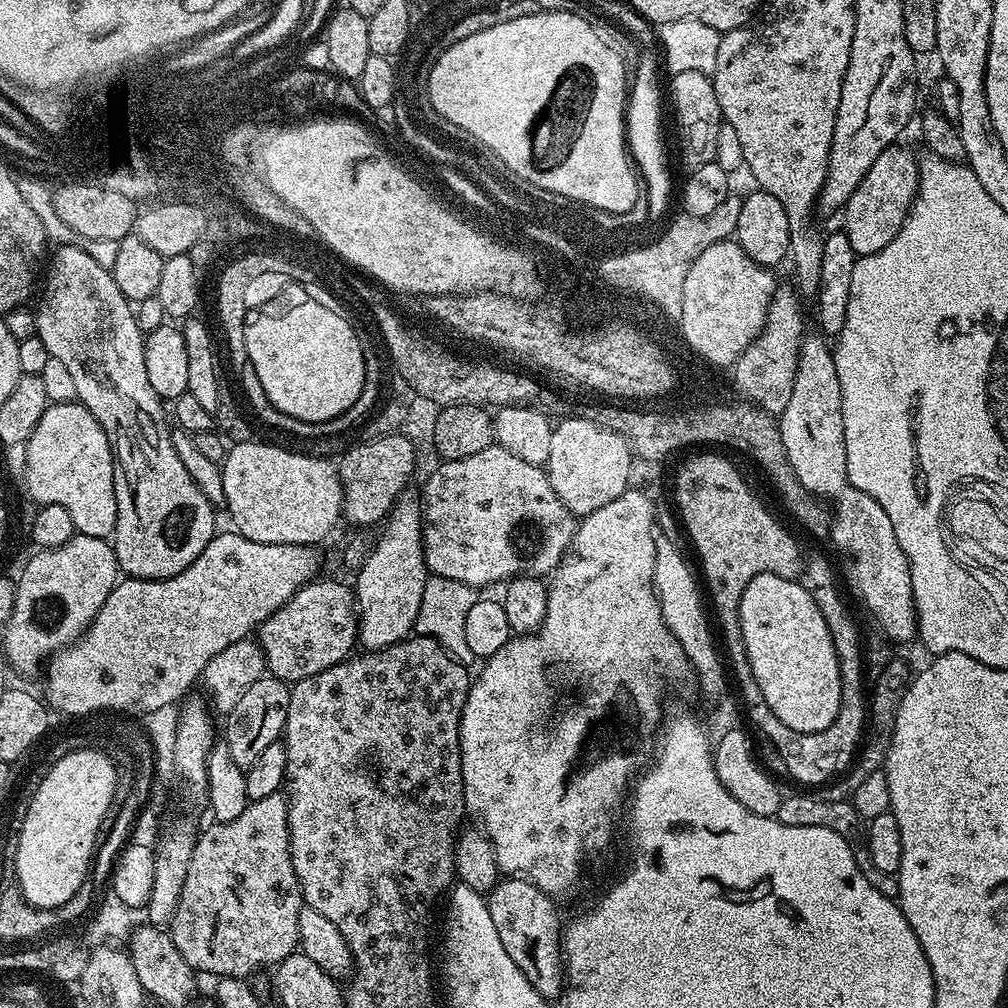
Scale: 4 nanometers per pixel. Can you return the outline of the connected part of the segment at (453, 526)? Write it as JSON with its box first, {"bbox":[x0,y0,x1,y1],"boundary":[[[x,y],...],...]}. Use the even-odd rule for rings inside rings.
{"bbox":[422,446,578,590],"boundary":[[[493,446],[482,450],[478,454],[470,454],[470,458],[445,460],[437,463],[434,471],[427,473],[425,480],[428,481],[424,484],[424,496],[422,495],[424,560],[428,563],[428,571],[431,575],[454,578],[458,582],[468,584],[471,588],[477,590],[483,590],[487,584],[498,583],[497,585],[499,585],[501,582],[507,582],[513,576],[538,576],[544,578],[556,571],[556,567],[560,564],[560,559],[564,557],[568,547],[572,544],[572,536],[575,535],[578,525],[577,517],[573,516],[572,511],[558,498],[554,486],[550,486],[547,471],[539,464],[522,462],[522,458],[514,458],[514,454],[510,454],[510,450]]]}

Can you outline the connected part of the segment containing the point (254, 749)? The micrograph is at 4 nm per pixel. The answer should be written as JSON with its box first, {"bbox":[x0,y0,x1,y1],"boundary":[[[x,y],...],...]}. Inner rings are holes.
{"bbox":[222,674,291,770],"boundary":[[[266,674],[244,691],[234,710],[226,713],[225,720],[228,721],[224,724],[224,732],[222,728],[222,743],[230,746],[230,755],[240,768],[246,770],[254,766],[254,761],[262,758],[262,750],[266,750],[266,746],[277,743],[283,737],[291,693],[289,681]]]}

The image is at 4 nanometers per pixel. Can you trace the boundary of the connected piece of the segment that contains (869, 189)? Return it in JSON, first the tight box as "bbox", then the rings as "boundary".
{"bbox":[842,146,920,257],"boundary":[[[893,146],[878,154],[878,162],[870,166],[866,178],[858,182],[858,190],[850,194],[848,203],[842,209],[842,230],[846,238],[850,238],[850,246],[854,246],[857,257],[878,254],[878,250],[890,246],[912,210],[920,170],[917,157],[912,157],[906,149],[900,147]]]}

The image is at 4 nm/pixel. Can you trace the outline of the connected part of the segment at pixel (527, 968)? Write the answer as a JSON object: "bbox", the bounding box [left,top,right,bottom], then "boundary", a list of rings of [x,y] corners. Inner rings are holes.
{"bbox":[486,878,566,998],"boundary":[[[500,878],[486,896],[490,919],[498,930],[498,939],[514,966],[526,974],[526,982],[546,998],[559,997],[566,987],[562,920],[556,913],[557,901],[547,896],[528,878]]]}

